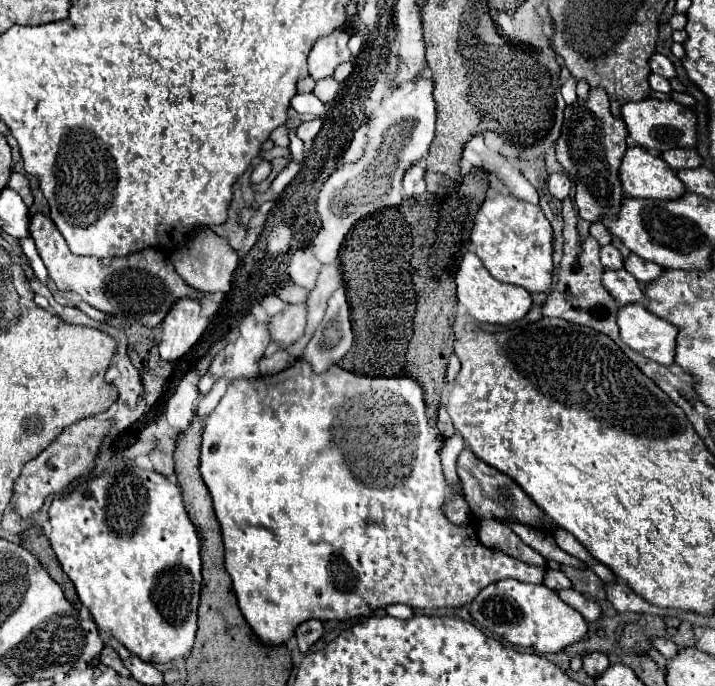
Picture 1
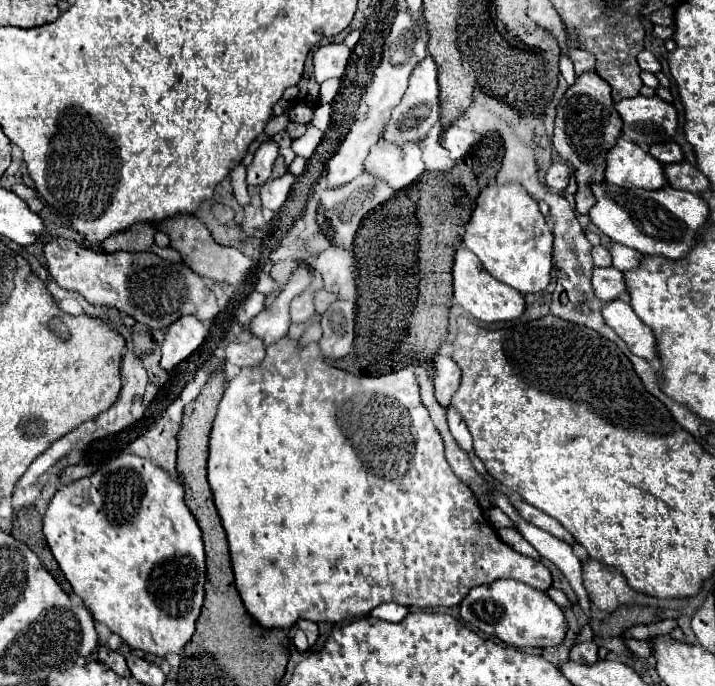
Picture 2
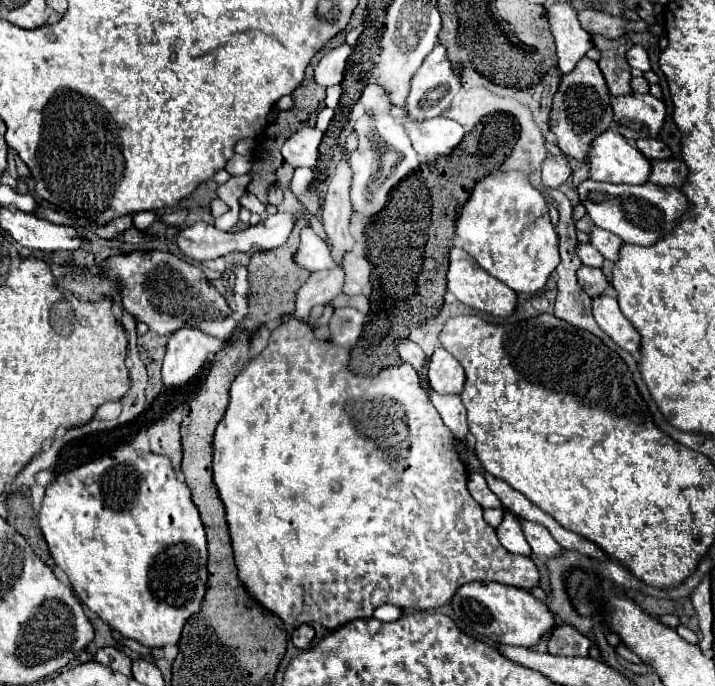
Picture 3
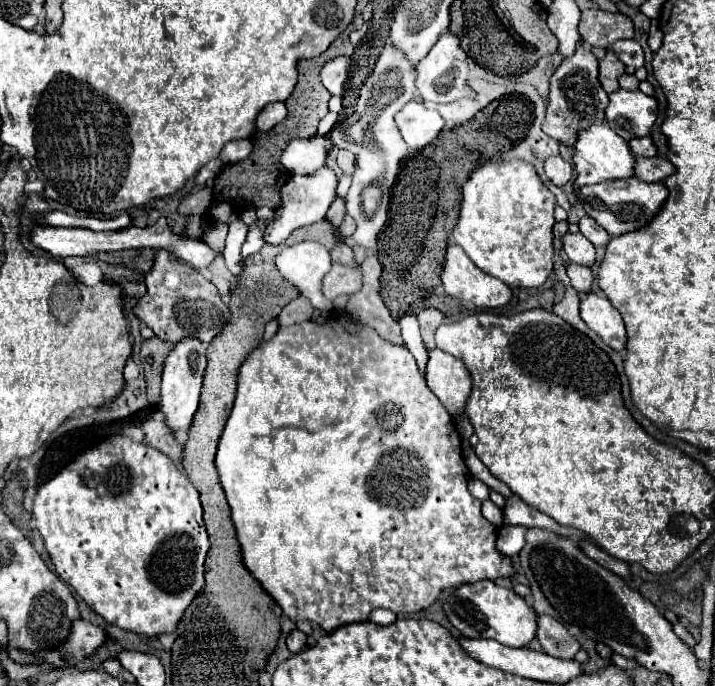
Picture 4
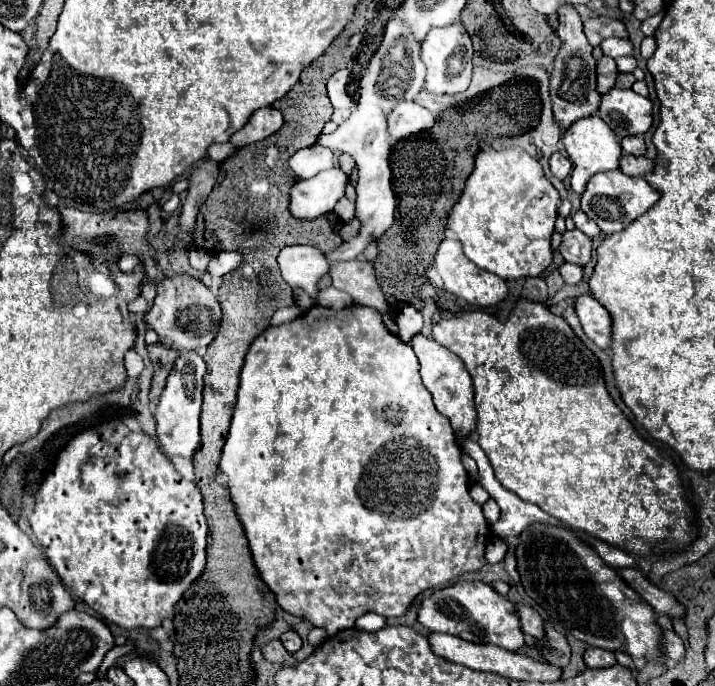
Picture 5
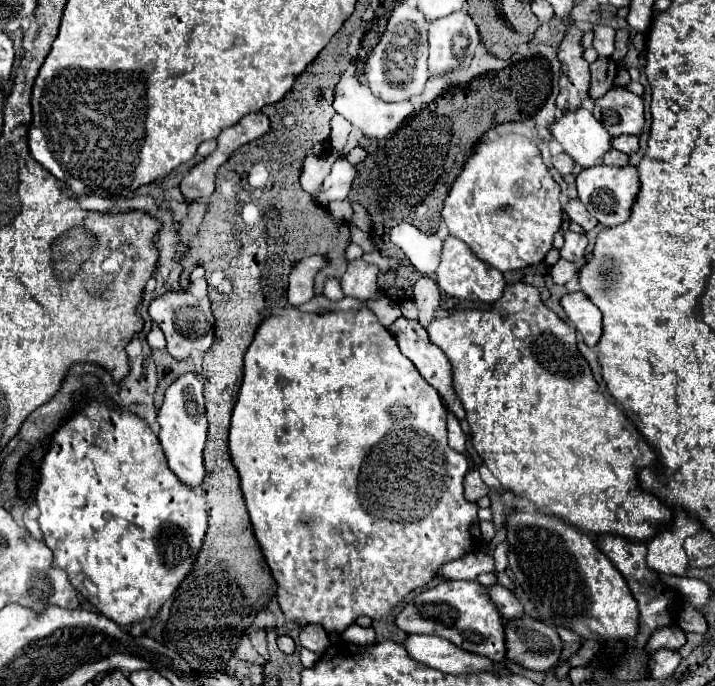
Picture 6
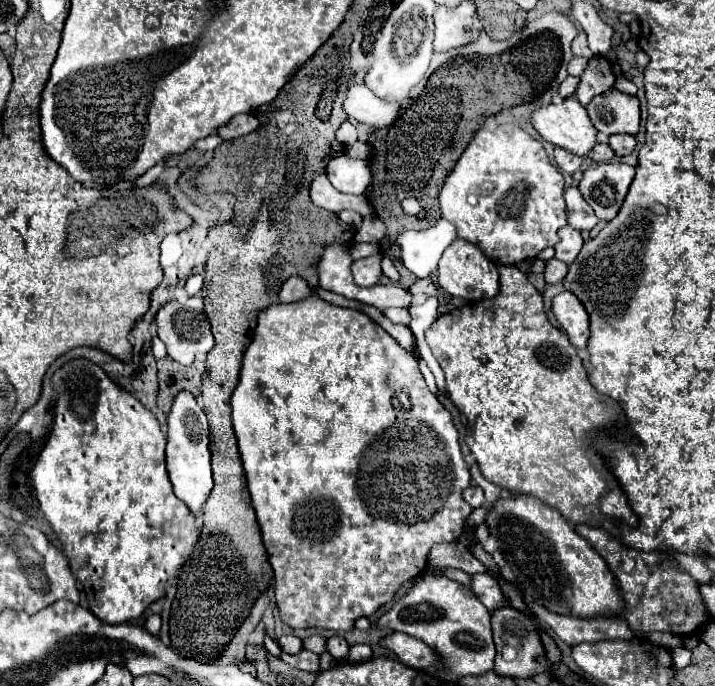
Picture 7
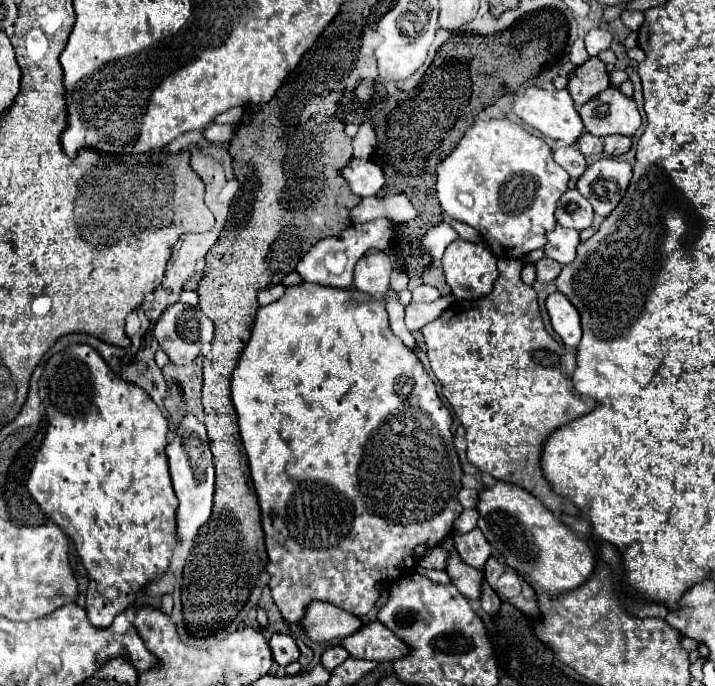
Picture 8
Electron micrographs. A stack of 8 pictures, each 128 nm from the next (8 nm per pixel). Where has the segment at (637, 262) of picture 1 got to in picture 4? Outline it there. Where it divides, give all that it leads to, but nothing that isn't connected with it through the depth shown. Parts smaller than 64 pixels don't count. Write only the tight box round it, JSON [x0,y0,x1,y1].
[578,216,610,246]

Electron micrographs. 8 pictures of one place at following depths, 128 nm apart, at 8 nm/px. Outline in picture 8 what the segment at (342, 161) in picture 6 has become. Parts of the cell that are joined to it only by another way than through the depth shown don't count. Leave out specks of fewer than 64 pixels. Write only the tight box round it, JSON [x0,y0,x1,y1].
[342,158,386,198]

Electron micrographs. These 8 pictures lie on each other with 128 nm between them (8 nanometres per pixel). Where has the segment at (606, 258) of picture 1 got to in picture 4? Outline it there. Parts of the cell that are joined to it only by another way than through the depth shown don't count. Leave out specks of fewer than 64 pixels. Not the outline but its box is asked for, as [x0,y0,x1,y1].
[562,232,596,266]

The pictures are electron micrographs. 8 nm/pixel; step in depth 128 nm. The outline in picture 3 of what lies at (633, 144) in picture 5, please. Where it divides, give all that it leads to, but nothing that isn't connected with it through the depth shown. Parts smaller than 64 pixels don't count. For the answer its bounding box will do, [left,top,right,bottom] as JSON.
[636,138,670,160]

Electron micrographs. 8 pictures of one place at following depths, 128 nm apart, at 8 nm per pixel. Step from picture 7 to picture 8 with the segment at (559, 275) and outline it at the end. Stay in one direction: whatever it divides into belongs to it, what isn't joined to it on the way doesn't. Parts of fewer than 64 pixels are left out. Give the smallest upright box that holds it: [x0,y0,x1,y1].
[536,258,560,282]

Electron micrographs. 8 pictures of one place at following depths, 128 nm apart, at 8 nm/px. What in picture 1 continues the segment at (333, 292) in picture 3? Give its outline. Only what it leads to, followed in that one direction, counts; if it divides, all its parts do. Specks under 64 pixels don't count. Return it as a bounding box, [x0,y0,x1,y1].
[270,304,306,348]

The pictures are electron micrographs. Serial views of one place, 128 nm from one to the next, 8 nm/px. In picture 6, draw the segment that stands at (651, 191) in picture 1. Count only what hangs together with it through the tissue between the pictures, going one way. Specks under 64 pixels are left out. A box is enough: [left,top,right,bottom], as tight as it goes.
[548,108,612,168]

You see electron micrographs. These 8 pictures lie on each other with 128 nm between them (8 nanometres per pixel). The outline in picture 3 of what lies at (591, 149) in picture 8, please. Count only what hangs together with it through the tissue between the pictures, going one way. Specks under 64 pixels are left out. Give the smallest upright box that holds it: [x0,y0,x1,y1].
[648,158,686,186]

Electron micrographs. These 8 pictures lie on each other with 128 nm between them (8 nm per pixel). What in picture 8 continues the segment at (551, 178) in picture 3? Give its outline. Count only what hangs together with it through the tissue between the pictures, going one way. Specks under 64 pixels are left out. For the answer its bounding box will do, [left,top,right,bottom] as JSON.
[554,144,586,180]

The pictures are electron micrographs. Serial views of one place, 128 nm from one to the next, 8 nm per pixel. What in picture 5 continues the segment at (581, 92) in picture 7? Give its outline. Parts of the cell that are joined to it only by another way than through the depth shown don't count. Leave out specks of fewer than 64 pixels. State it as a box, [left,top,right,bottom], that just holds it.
[596,56,618,94]

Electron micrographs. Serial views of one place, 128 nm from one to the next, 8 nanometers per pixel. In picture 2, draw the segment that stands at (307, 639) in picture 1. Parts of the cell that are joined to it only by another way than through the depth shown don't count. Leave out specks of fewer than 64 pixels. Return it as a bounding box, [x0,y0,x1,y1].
[296,620,318,646]

